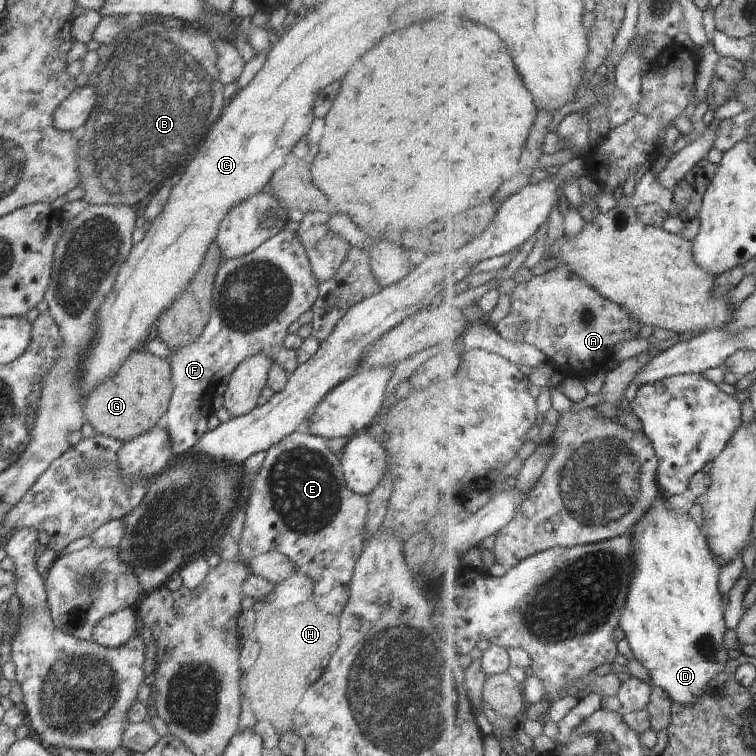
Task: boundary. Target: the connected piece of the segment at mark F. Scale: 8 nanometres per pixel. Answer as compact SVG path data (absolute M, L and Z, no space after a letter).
M282 229L250 254L227 260L218 269L215 282L206 328L194 342L168 356L173 393L161 423L168 432L166 436L172 440L174 458L187 456L192 446L206 434L212 400L222 378L260 352L275 357L284 347L290 324L310 310L318 298L319 282L294 230Z

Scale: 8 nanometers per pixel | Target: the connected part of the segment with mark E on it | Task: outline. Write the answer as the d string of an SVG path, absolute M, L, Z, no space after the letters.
M294 431L266 451L266 457L250 482L251 494L246 504L245 521L238 542L240 554L248 560L266 552L280 552L294 564L295 574L304 574L314 582L316 606L339 616L348 602L354 567L363 551L366 536L366 512L369 496L360 496L344 484L340 459L329 441Z

